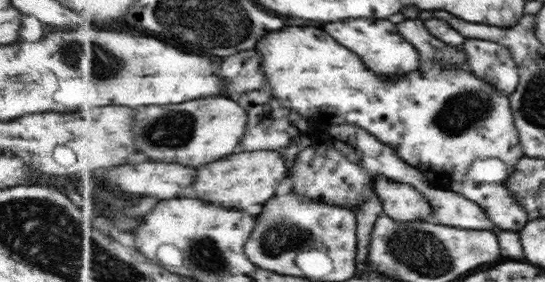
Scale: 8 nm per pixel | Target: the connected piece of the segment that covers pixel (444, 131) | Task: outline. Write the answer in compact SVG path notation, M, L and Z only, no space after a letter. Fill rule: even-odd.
M286 26L280 32L262 38L256 50L263 54L261 68L269 83L269 90L282 106L288 106L309 119L315 116L327 118L331 125L351 124L364 127L370 134L394 147L406 162L424 171L432 184L456 191L482 206L486 215L502 230L518 233L529 223L526 209L508 191L508 187L494 182L476 182L472 178L470 170L474 166L474 160L482 162L490 157L501 160L507 173L514 174L514 169L517 169L521 158L525 156L525 150L521 145L509 95L498 90L493 83L486 82L484 78L478 78L471 69L450 68L436 62L422 64L416 72L396 77L378 74L368 70L358 54L338 44L322 28L314 26Z

